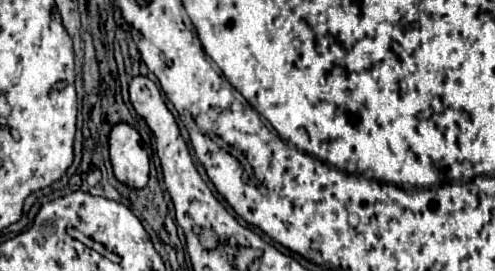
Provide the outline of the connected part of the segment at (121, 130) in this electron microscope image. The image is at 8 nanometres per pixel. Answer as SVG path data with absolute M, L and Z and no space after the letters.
M127 123L115 125L109 137L109 149L115 177L127 187L143 189L149 181L149 155L141 147L139 133Z

